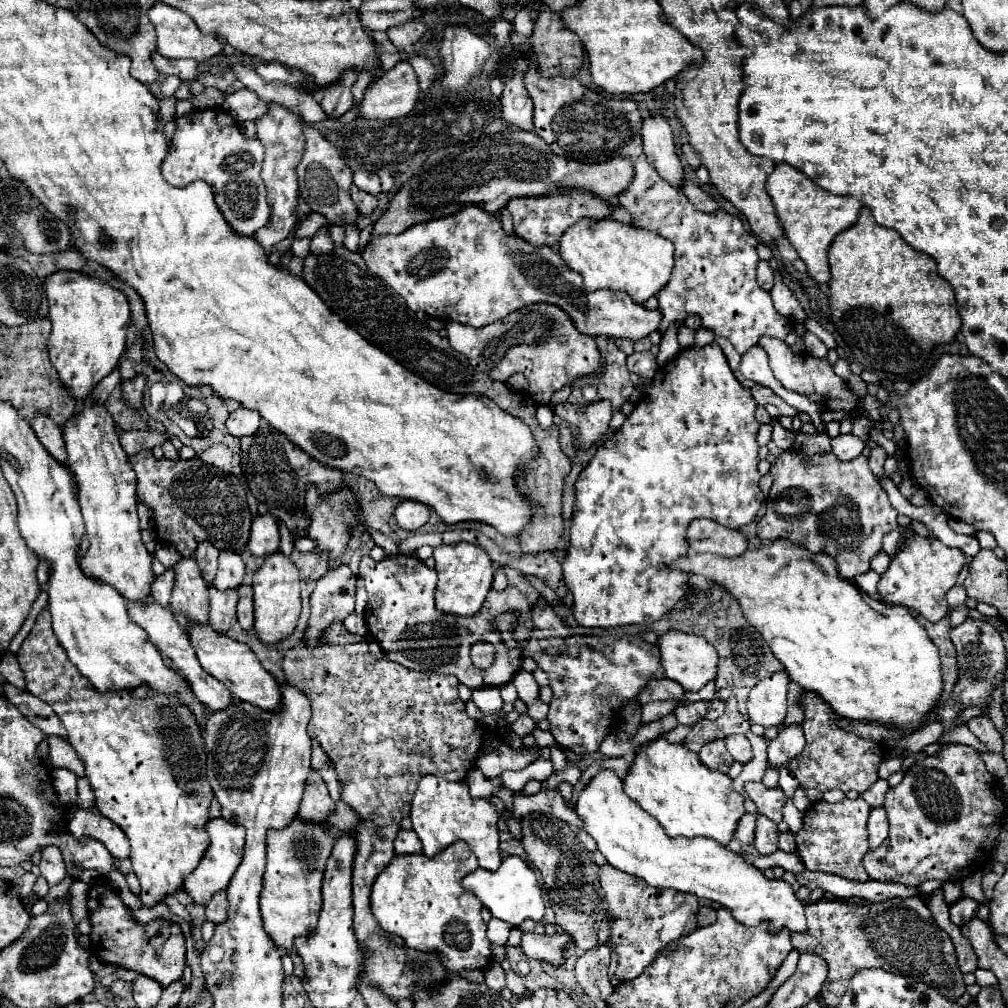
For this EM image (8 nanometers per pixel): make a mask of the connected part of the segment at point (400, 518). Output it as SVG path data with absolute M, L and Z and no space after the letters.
M403 501L395 511L395 519L401 529L417 531L429 521L429 509L417 501Z

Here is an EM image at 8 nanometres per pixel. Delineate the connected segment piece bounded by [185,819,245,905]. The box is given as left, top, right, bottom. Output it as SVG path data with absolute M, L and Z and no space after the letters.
M211 819L207 823L207 833L211 837L211 845L209 845L203 861L197 865L197 869L185 881L185 891L199 905L207 905L207 901L211 901L211 897L217 891L227 889L235 869L239 867L239 861L243 859L243 845L245 845L245 829L239 825L227 823L223 819Z

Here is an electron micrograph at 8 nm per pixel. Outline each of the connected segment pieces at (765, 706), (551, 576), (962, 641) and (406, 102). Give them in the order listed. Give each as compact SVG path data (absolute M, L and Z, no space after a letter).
M779 671L761 679L751 689L747 699L747 715L751 723L759 723L763 727L775 727L783 723L787 713L787 683L787 673Z
M453 529L453 531L445 531L445 533L429 533L429 535L421 535L421 533L417 533L417 535L411 535L411 537L407 537L405 541L401 541L399 543L399 553L413 553L415 549L419 549L421 545L431 545L431 547L439 547L439 545L445 545L445 543L459 543L459 541L471 541L471 543L477 543L479 547L483 547L487 553L489 553L489 557L497 563L497 565L503 565L503 567L513 567L513 569L519 569L519 571L523 571L523 573L529 573L529 575L535 575L535 577L539 577L547 587L551 587L555 593L557 593L557 597L565 597L565 593L567 593L567 589L565 589L565 583L563 583L563 571L561 571L561 561L559 561L559 555L557 553L537 553L537 555L519 555L519 557L513 557L513 555L509 555L509 553L505 553L505 551L501 551L487 535L483 535L481 531L461 531L461 529Z
M969 617L965 623L951 629L951 641L957 649L957 659L959 659L959 681L955 685L953 697L965 705L987 705L991 697L993 677L1007 667L1007 653L1001 633L985 619Z
M409 61L397 63L365 91L361 117L395 119L411 113L419 101L419 79Z

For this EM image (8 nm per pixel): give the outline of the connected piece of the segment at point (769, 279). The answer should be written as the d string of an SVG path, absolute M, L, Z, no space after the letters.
M761 261L759 267L757 267L757 283L765 291L771 291L771 287L773 287L773 271L771 271L767 261Z

